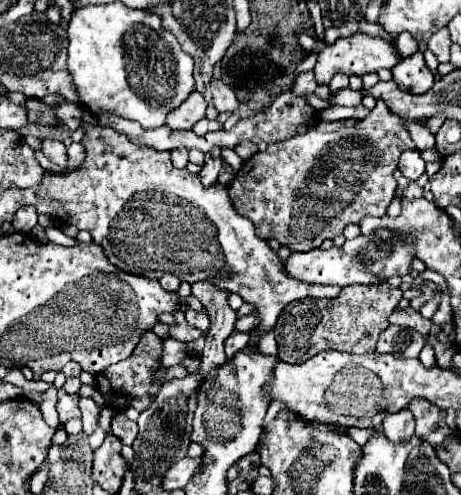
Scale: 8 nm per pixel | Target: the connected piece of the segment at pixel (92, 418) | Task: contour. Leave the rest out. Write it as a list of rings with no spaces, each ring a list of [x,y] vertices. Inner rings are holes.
[[[81,398],[79,400],[79,408],[83,412],[83,416],[81,416],[81,420],[83,420],[83,432],[87,436],[91,436],[99,428],[101,408],[97,406],[97,402],[93,398]]]

